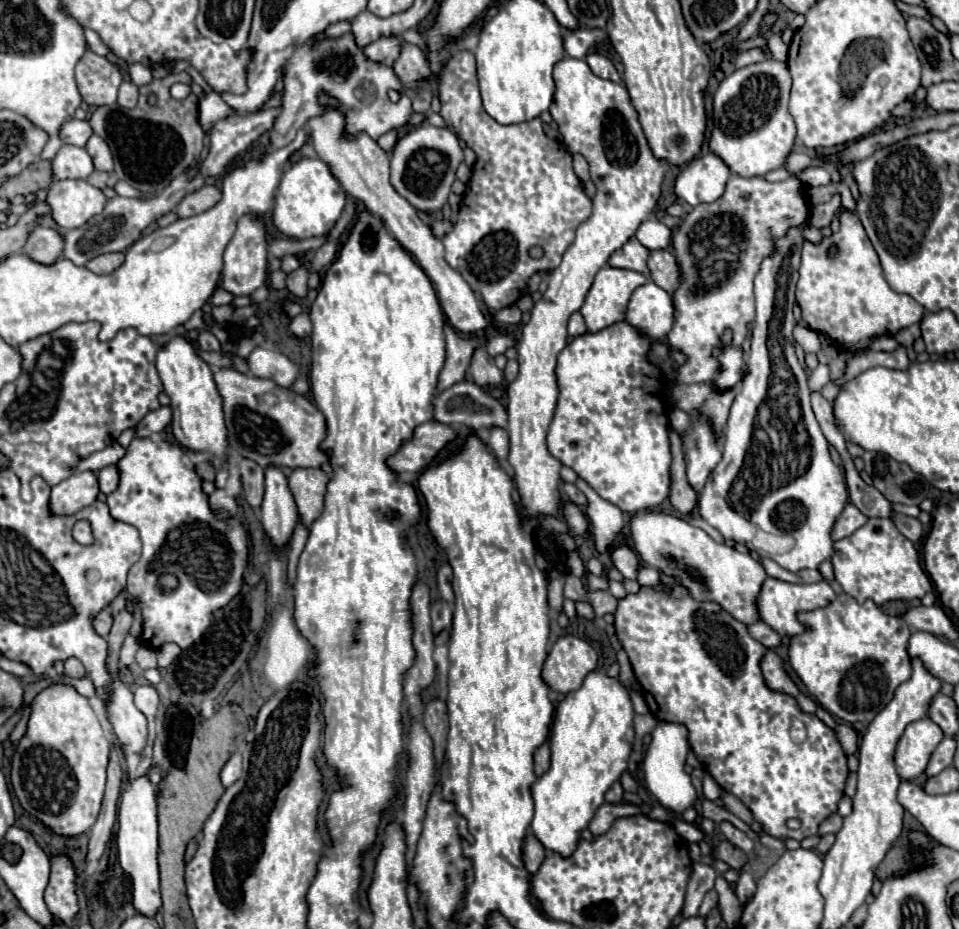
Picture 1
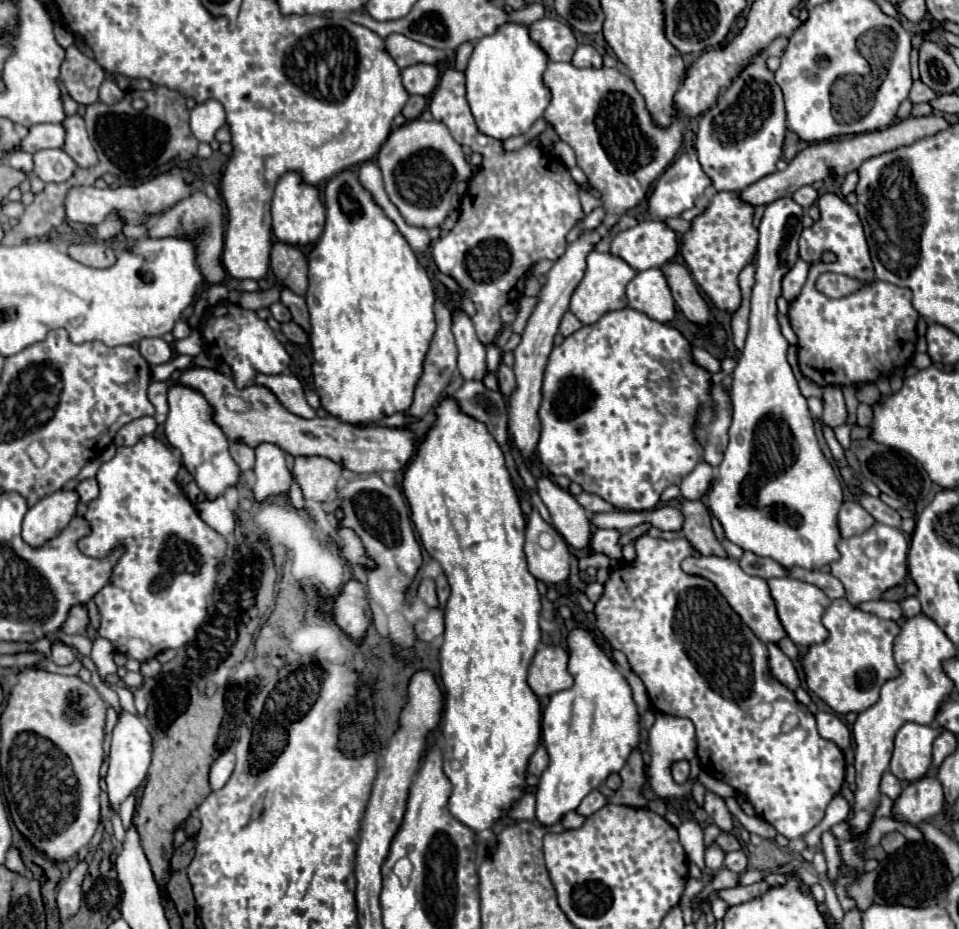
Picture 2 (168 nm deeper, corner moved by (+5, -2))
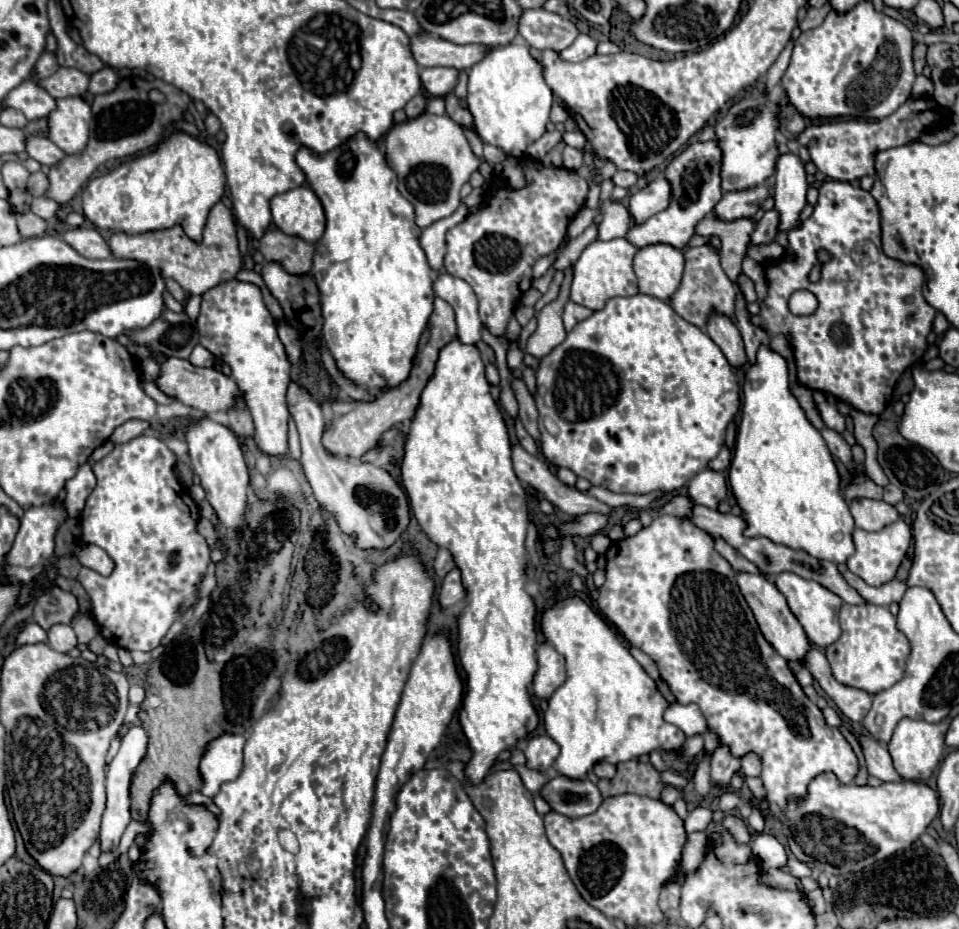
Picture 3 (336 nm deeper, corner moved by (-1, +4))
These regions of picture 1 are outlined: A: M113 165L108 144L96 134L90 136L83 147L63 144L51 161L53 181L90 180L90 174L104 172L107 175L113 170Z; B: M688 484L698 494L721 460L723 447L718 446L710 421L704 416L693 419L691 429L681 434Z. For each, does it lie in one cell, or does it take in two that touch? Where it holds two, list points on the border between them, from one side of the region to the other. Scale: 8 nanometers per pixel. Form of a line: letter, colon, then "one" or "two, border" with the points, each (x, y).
A: two, border (82, 147), (91, 158), (96, 172)
B: one

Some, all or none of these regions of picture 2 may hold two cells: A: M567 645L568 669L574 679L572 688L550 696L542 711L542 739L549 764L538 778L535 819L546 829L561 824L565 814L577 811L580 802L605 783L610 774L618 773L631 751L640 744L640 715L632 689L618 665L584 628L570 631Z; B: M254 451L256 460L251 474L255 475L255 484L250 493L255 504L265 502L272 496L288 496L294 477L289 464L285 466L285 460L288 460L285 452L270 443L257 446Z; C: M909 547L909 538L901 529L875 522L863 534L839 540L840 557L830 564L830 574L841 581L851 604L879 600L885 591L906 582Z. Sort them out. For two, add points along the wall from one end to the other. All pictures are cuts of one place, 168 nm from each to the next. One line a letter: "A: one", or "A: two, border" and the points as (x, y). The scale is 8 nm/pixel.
A: one
B: one
C: one

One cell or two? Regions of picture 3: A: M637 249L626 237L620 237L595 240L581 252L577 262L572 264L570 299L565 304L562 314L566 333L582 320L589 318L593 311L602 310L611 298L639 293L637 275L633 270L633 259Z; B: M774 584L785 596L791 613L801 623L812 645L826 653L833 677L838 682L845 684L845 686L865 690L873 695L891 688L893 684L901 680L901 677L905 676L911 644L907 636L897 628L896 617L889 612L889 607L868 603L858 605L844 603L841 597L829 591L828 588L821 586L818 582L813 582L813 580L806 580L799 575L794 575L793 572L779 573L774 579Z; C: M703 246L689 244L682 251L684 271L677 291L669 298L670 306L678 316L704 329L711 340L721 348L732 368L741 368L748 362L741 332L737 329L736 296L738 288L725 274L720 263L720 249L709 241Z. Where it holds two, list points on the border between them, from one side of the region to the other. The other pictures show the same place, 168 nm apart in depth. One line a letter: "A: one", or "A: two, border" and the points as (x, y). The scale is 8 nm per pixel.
A: two, border (569, 299), (588, 307), (592, 311)
B: two, border (843, 602), (837, 614), (841, 628), (840, 635), (823, 650)
C: two, border (735, 325), (725, 315), (713, 312), (709, 316), (705, 329)

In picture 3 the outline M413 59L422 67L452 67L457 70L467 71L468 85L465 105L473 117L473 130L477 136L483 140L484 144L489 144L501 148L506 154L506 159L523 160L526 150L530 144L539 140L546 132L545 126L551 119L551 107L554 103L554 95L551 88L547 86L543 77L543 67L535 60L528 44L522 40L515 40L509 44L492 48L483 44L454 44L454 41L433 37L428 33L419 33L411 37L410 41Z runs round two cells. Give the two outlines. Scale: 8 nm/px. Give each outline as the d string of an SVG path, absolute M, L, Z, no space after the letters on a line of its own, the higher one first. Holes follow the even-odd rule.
M419 33L410 41L413 59L422 67L452 67L468 71L477 64L492 46L483 44L454 44L454 41Z
M519 39L494 47L467 71L468 85L465 105L473 117L473 130L484 144L501 148L507 156L506 159L523 160L521 156L524 158L527 156L525 151L528 146L545 134L545 126L552 120L550 111L552 105L555 104L554 95L551 88L545 83L541 63L531 56L529 47Z

